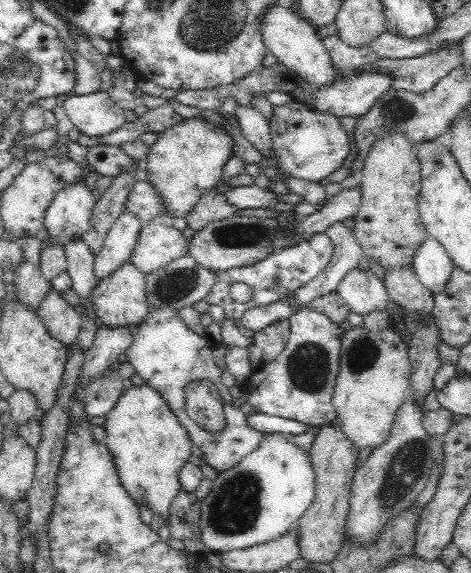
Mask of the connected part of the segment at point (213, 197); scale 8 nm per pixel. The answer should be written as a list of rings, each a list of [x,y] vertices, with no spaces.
[[[213,188],[210,191],[207,191],[201,199],[195,204],[195,207],[191,210],[191,213],[188,218],[189,227],[194,230],[201,230],[206,225],[214,221],[219,221],[222,219],[230,218],[231,216],[235,216],[233,213],[237,210],[234,207],[231,207],[228,204],[228,201],[225,201],[224,194],[219,194],[214,192]]]

